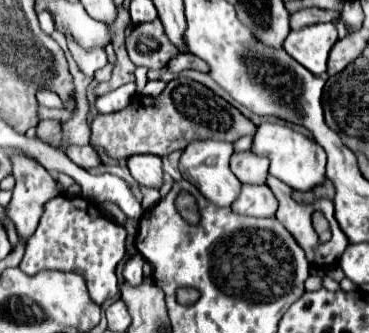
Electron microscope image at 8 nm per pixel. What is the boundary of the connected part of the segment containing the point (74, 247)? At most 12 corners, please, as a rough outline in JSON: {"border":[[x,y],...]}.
{"border":[[81,196],[47,202],[19,268],[119,294],[125,228]]}

